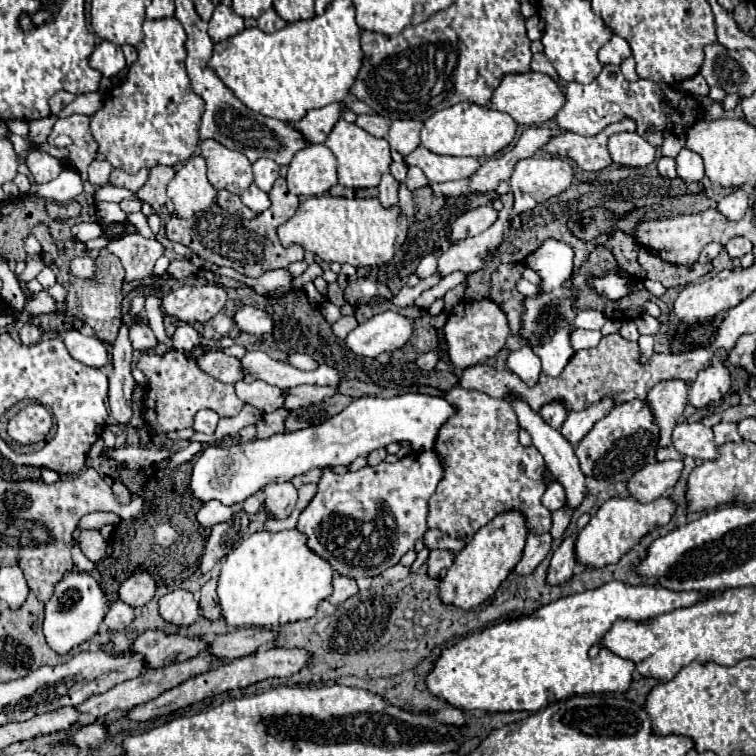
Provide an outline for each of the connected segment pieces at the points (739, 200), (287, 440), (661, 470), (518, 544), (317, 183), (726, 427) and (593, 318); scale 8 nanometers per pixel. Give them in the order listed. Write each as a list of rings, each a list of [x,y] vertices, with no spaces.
[[[738,188],[720,200],[716,210],[724,214],[728,220],[740,220],[746,212],[746,206],[748,206],[748,194]]]
[[[402,394],[394,398],[362,396],[352,400],[340,414],[328,418],[320,426],[308,426],[296,432],[280,432],[266,440],[232,446],[208,446],[194,464],[190,480],[192,494],[202,500],[220,500],[226,506],[242,504],[272,482],[288,482],[312,468],[348,466],[358,456],[368,456],[372,450],[392,442],[408,442],[416,452],[432,450],[434,438],[442,422],[454,416],[454,406],[444,398],[426,394]]]
[[[682,460],[656,462],[644,466],[626,482],[628,494],[642,504],[660,498],[678,482],[682,466],[684,466]]]
[[[516,510],[496,516],[490,524],[480,528],[456,554],[452,566],[440,576],[438,588],[440,602],[452,604],[454,608],[462,610],[472,610],[486,598],[490,598],[498,590],[498,586],[506,580],[506,576],[514,570],[518,558],[522,558],[522,546],[526,542],[526,536],[528,536],[526,520]]]
[[[324,144],[300,150],[288,166],[288,190],[296,196],[320,196],[336,186],[336,158]]]
[[[720,422],[714,428],[714,438],[716,438],[716,446],[722,446],[726,442],[740,442],[742,438],[738,436],[736,424],[728,424],[728,422]]]
[[[578,310],[572,326],[576,328],[588,328],[588,330],[600,330],[606,322],[606,316],[602,316],[598,310]]]

